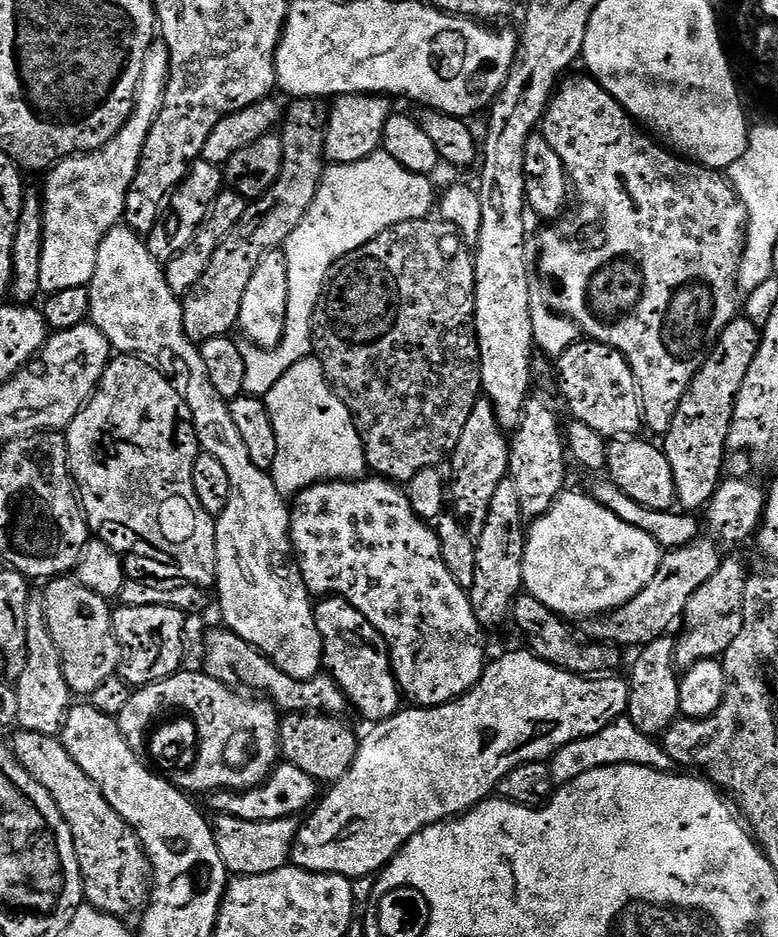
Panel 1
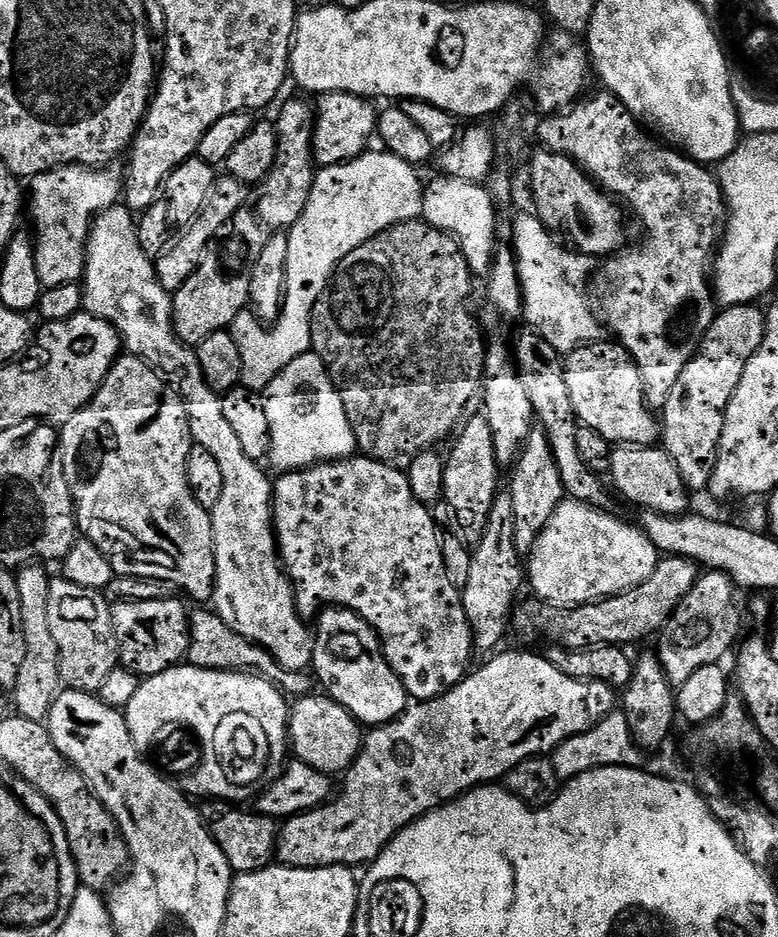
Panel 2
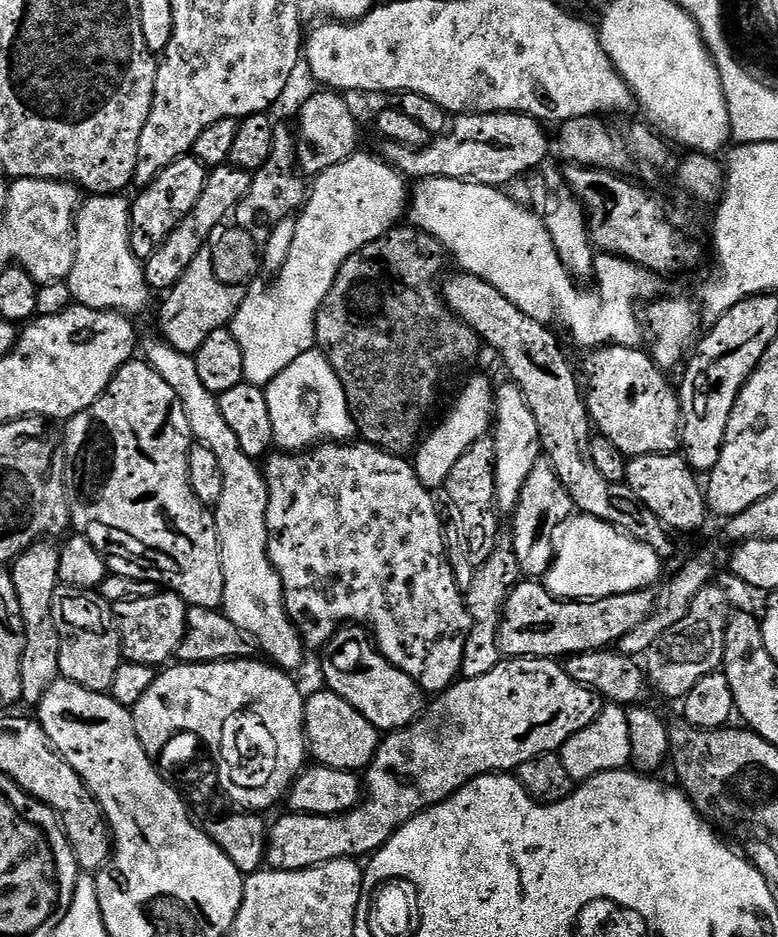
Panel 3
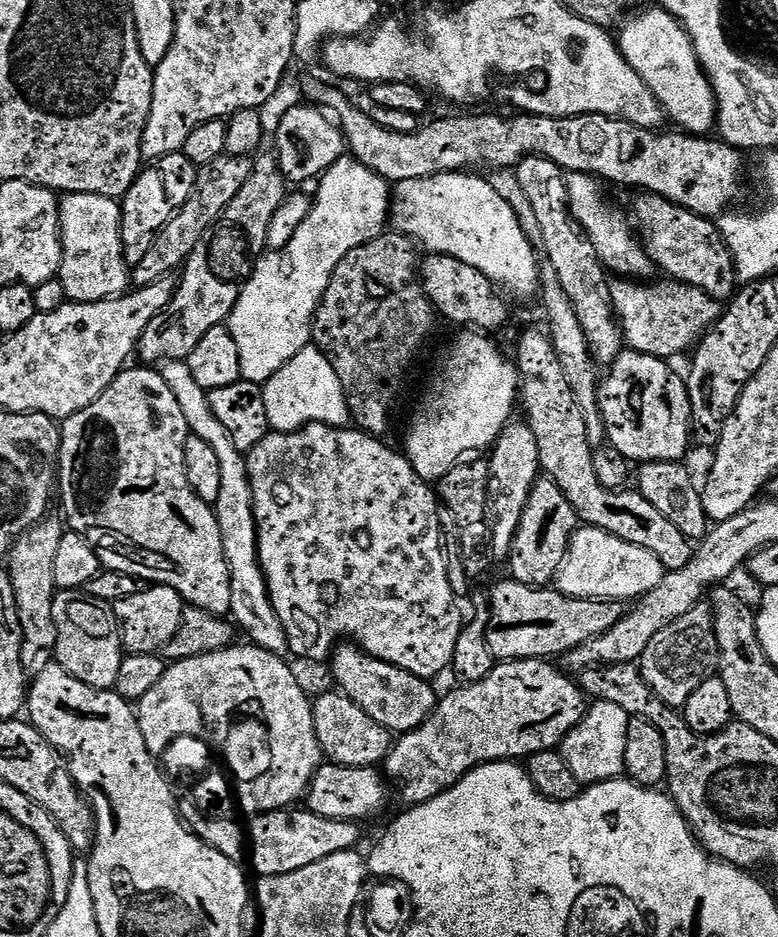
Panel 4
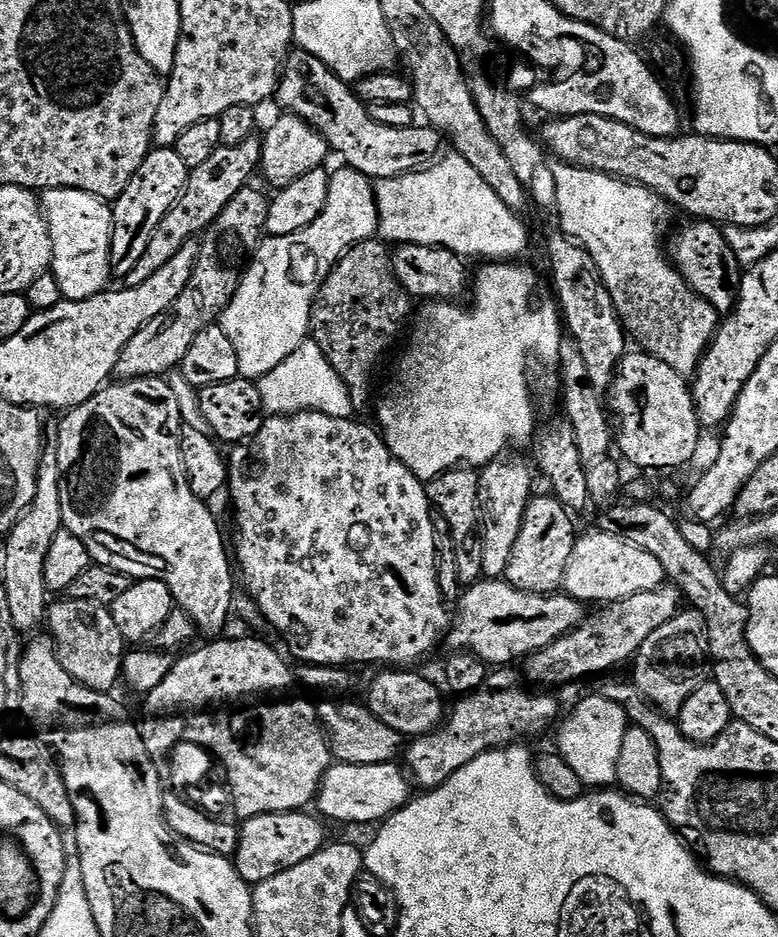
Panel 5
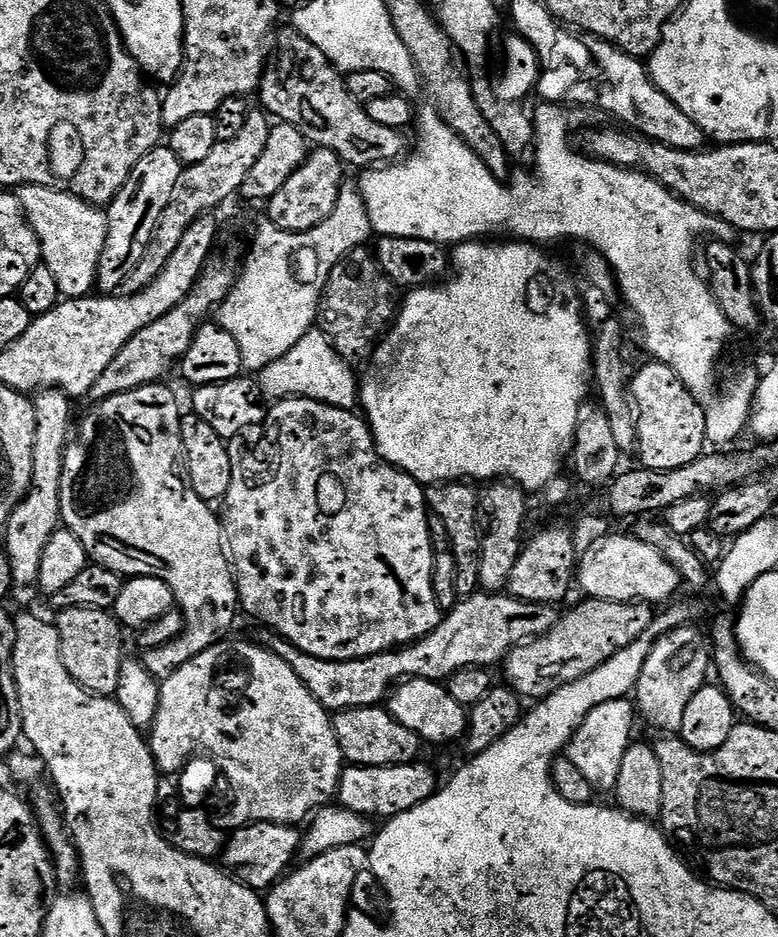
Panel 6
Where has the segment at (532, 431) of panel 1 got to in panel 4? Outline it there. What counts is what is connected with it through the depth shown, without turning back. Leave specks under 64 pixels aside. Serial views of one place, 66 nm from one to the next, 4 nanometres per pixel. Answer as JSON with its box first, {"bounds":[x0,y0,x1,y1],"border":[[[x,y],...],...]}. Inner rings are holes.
{"bounds":[506,478,578,588],"border":[[[547,478],[537,480],[536,485],[530,490],[530,500],[526,502],[526,510],[522,510],[520,525],[506,561],[506,567],[512,571],[509,572],[511,579],[531,588],[549,587],[555,581],[558,570],[566,558],[572,535],[575,534],[577,527],[578,521],[574,514],[574,506],[570,506],[570,502],[566,502],[562,490],[558,490],[558,486],[553,480]]]}

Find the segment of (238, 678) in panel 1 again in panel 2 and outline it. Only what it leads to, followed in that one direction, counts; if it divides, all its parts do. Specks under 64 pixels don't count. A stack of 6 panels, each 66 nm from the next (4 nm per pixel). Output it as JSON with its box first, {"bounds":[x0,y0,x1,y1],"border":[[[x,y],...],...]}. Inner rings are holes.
{"bounds":[186,610,314,698],"border":[[[214,610],[191,613],[186,660],[195,668],[209,668],[219,672],[251,672],[254,676],[263,676],[264,679],[275,684],[288,698],[310,696],[314,692],[314,680],[307,671],[286,670],[262,645],[255,644],[253,640],[247,640],[242,634],[230,630],[230,626],[226,626],[226,622],[222,622],[222,618]]]}

